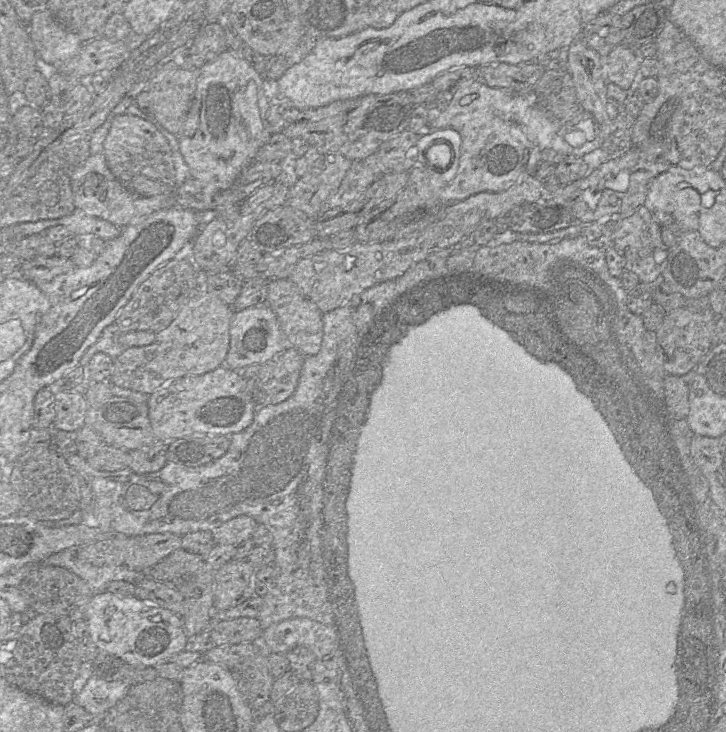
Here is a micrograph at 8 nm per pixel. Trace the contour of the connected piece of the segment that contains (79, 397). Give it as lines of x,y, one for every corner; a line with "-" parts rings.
60,391
54,399
55,418
53,426
64,431
79,431
86,425
88,402
84,393

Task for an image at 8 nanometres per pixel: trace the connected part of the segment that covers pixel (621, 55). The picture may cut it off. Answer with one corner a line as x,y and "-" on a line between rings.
620,44
602,57
604,58
604,78
623,90
629,90
639,70
640,57
625,44

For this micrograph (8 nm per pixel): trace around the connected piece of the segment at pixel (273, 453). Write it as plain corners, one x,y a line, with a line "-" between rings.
349,304
323,313
323,338
317,354
305,356
297,387
293,394
275,405
259,406
252,423
244,430
230,435
230,446
220,458
197,467
167,462
160,470
137,474
129,467
117,471
94,469
78,453
64,456
78,471
92,491
92,519
95,526
107,533
129,537
156,533
184,536
191,532
213,531
237,516
252,517
272,534
274,551
273,582
262,597
257,616
262,630
291,618
309,618
334,626
332,610
326,598
325,574
320,556
320,509
322,477
326,464
329,429
335,399
352,362
359,334
353,322

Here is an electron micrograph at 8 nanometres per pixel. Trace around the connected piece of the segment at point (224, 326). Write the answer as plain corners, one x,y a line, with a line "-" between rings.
207,289
200,290
179,310
165,329
147,346
130,347
114,359
110,382
117,386
152,394
167,382
210,372
225,365
230,346
230,324
235,310

